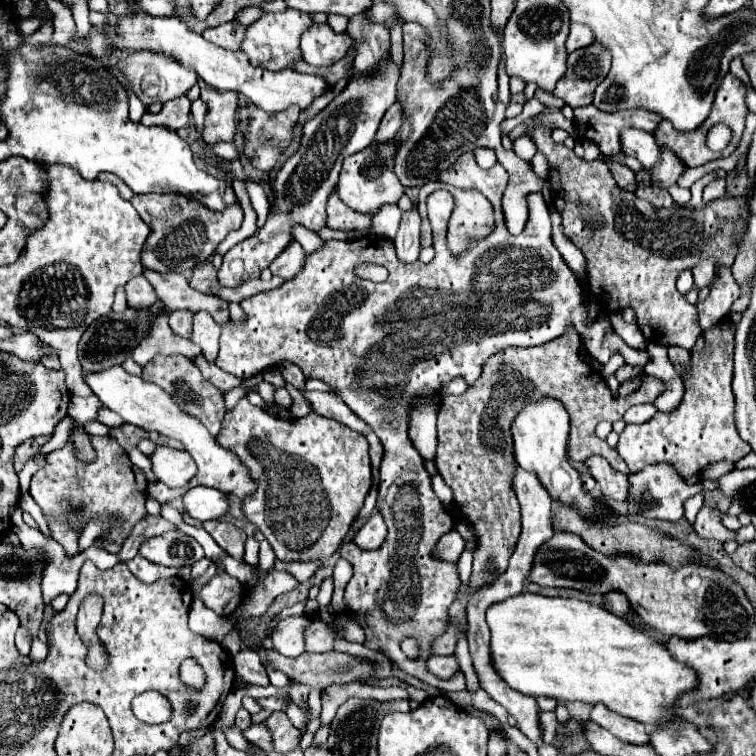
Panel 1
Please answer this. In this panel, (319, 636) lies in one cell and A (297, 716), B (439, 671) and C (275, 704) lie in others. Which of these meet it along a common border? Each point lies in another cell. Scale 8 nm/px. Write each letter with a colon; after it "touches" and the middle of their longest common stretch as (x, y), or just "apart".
A: apart
B: apart
C: apart

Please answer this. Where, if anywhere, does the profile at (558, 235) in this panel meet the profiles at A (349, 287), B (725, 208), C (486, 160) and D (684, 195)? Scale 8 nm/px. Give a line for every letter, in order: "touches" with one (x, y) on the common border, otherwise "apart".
A: touches (560, 252)
B: touches (573, 243)
C: apart
D: apart

